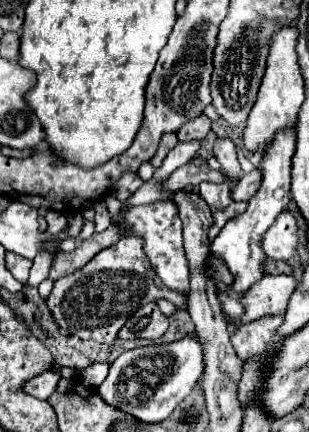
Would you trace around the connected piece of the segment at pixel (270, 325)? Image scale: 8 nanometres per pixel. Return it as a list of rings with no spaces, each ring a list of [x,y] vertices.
[[[265,317],[251,323],[245,323],[237,327],[237,331],[231,335],[231,343],[235,347],[235,353],[239,359],[249,361],[265,353],[267,345],[273,341],[277,329],[281,327],[283,317]]]

